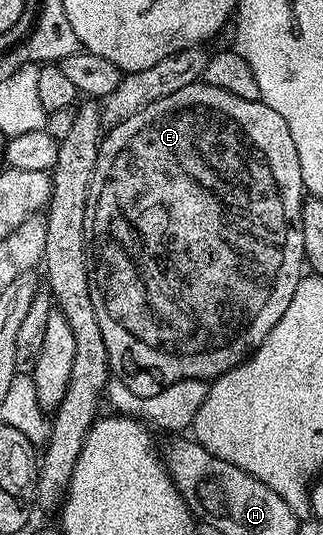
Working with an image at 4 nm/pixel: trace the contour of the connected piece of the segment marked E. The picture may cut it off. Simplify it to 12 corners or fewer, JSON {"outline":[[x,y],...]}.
{"outline":[[191,82],[103,135],[84,231],[111,373],[211,380],[282,320],[304,175]]}

